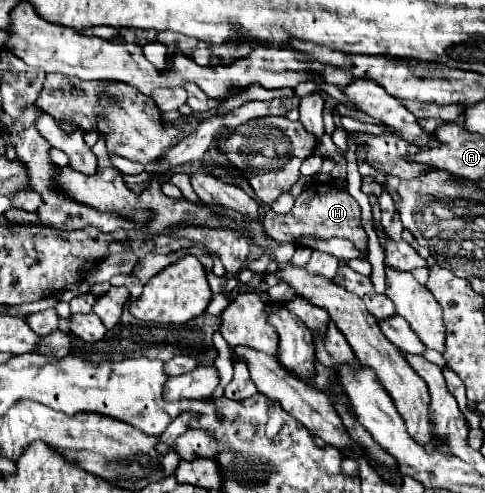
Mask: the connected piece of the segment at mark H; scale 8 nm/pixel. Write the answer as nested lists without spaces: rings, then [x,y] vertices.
[[[322,184],[322,198],[318,198],[318,194],[314,190],[304,190],[296,198],[296,204],[288,214],[276,214],[271,210],[268,211],[264,216],[263,226],[266,233],[276,242],[296,242],[298,236],[314,236],[314,238],[322,238],[322,240],[346,238],[346,240],[354,242],[354,248],[358,248],[358,252],[362,252],[362,260],[366,260],[366,254],[368,254],[368,236],[360,222],[360,206],[340,186],[336,192],[336,186]]]

